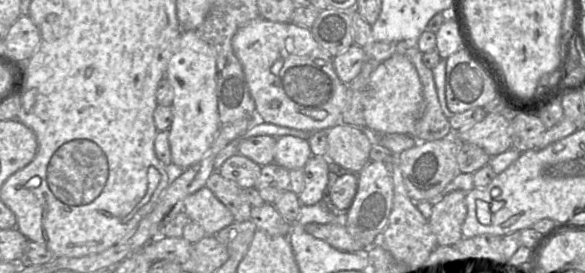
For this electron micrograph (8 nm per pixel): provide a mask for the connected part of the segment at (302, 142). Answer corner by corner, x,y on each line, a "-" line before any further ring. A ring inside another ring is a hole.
290,135
276,139
274,162
288,171
303,169
311,155
308,140

